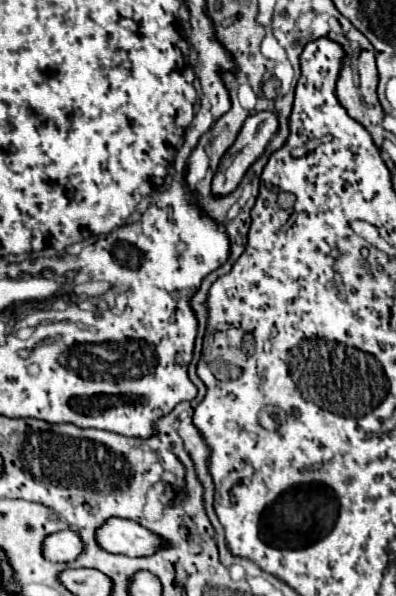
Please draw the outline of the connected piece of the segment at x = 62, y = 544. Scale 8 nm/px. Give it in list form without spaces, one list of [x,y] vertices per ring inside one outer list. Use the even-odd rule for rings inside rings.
[[[74,530],[50,534],[44,540],[44,558],[52,562],[74,562],[84,552],[84,542]]]

